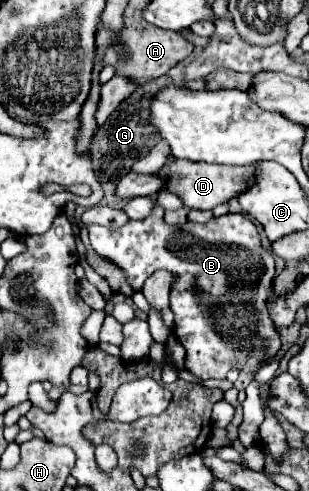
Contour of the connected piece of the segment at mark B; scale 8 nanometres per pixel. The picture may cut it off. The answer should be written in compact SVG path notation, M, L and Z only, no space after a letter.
M156 204L152 214L148 214L144 220L128 220L122 228L114 230L100 224L88 224L88 234L96 254L116 264L134 292L140 292L145 280L158 269L166 269L178 276L170 292L174 312L172 334L186 350L186 370L200 380L226 378L232 368L256 374L256 366L268 358L274 358L282 348L278 328L268 312L274 280L274 256L262 246L258 228L244 214L230 212L226 216L212 218L206 224L184 222L170 226L164 222L164 208Z

